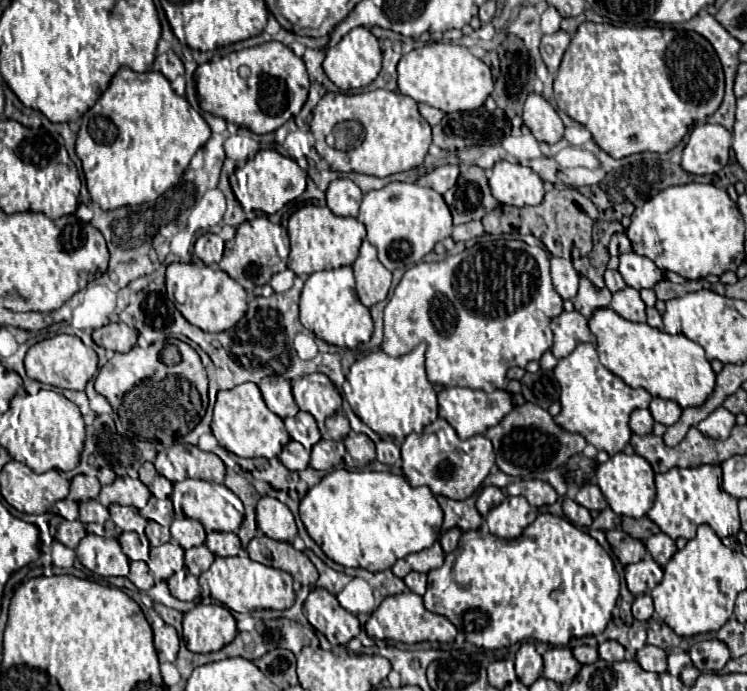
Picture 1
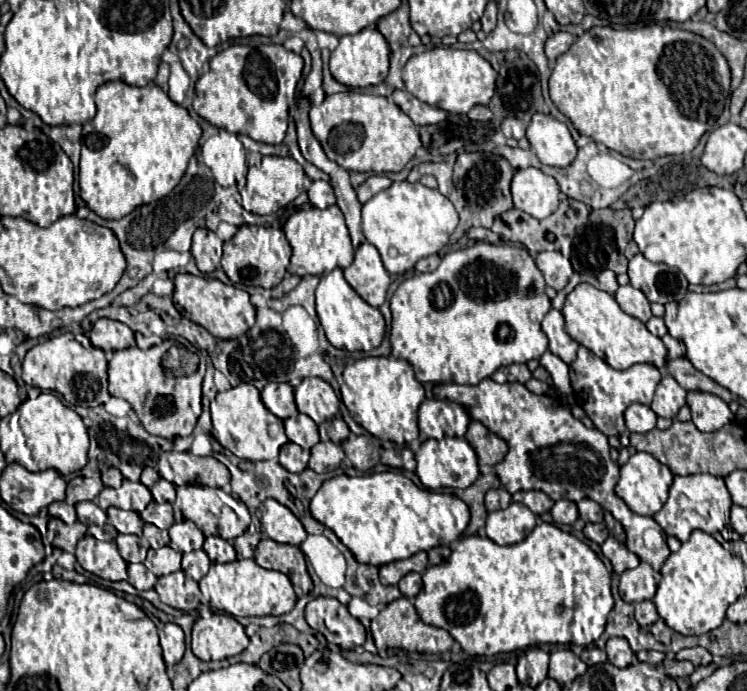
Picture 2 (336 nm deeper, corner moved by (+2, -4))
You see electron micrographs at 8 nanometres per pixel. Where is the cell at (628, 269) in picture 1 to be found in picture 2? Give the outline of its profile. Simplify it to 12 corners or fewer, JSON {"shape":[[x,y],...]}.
{"shape":[[644,255],[628,263],[630,285],[648,301],[680,301],[688,281]]}

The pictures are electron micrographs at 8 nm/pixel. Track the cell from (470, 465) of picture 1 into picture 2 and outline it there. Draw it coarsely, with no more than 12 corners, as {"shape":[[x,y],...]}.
{"shape":[[460,437],[426,439],[414,451],[428,489],[466,489],[480,475]]}

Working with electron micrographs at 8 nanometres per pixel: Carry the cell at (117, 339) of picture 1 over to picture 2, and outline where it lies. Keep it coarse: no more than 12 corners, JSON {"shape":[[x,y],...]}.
{"shape":[[98,319],[90,341],[106,353],[136,345],[130,327]]}

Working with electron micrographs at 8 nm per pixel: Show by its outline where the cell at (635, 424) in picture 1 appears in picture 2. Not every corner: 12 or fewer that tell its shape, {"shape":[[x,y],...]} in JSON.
{"shape":[[634,403],[626,409],[628,431],[648,433],[658,417],[650,407]]}

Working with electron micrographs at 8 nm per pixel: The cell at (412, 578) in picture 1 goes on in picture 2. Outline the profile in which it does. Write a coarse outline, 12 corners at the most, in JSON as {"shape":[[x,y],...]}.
{"shape":[[408,573],[398,589],[404,597],[414,599],[422,589],[422,575]]}

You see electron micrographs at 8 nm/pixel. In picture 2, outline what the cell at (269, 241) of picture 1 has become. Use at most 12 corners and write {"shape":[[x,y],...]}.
{"shape":[[242,225],[223,245],[236,285],[278,285],[292,247],[282,229]]}

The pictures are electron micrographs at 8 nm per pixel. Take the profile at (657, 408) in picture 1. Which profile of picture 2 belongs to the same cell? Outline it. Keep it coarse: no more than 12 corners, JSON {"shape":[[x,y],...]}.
{"shape":[[666,375],[656,387],[650,409],[674,419],[686,391]]}

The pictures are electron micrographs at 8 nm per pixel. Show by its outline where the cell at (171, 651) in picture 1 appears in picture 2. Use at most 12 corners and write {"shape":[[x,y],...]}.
{"shape":[[174,623],[160,629],[166,667],[172,671],[184,655],[184,631]]}

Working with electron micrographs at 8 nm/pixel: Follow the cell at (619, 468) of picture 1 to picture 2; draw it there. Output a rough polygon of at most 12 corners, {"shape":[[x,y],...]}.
{"shape":[[634,453],[614,487],[638,515],[668,499],[672,473],[650,453]]}

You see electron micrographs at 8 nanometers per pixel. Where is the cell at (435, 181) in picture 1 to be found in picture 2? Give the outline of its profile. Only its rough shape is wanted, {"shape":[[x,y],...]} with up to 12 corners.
{"shape":[[422,163],[410,171],[414,183],[422,175],[438,179],[438,191],[450,195],[452,165]]}

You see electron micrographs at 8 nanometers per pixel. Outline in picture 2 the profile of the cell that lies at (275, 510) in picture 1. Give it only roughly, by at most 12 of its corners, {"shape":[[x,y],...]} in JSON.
{"shape":[[276,499],[260,507],[262,531],[276,543],[300,545],[302,523]]}

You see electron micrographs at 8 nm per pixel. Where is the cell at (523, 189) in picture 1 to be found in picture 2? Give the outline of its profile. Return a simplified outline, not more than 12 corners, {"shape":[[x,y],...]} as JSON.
{"shape":[[536,167],[512,179],[514,207],[544,219],[558,207],[558,183]]}

